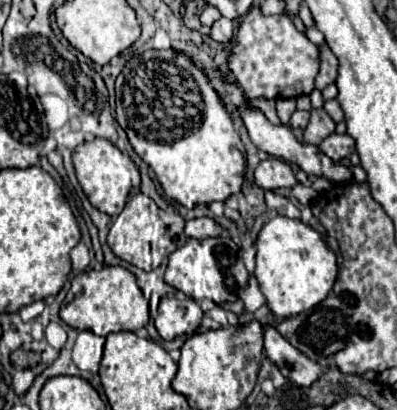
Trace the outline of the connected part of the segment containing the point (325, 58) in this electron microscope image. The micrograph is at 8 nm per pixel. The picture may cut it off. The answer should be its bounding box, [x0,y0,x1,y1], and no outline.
[316,47,338,89]

